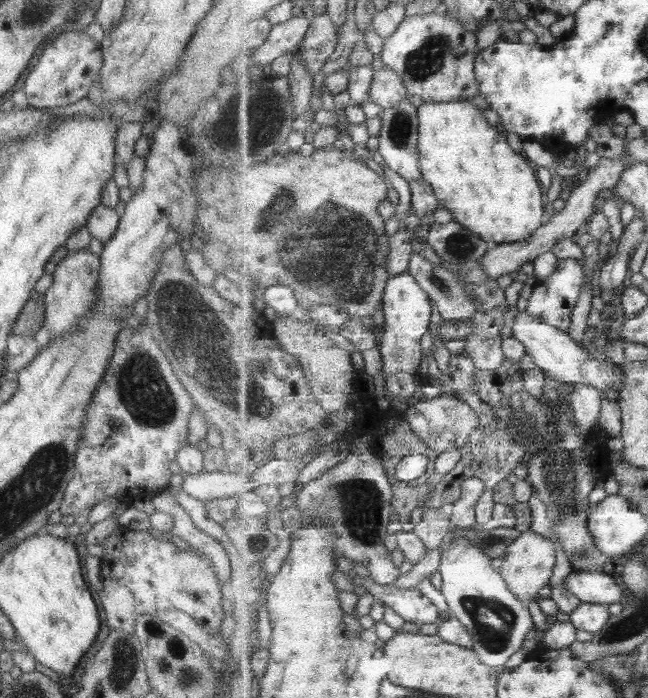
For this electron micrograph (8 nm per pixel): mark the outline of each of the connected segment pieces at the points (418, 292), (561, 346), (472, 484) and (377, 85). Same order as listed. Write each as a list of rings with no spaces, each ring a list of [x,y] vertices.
[[[409,272],[399,274],[390,278],[383,296],[383,306],[386,320],[381,334],[380,351],[384,361],[384,378],[403,371],[418,372],[421,356],[423,356],[420,340],[427,332],[430,332],[429,324],[431,324],[431,312],[433,312],[429,294],[419,286],[417,279]]]
[[[528,310],[519,311],[514,318],[512,335],[525,345],[526,354],[531,356],[534,364],[543,370],[547,378],[568,385],[585,383],[596,386],[603,394],[609,392],[609,389],[619,389],[621,392],[622,367],[620,365],[615,365],[604,358],[593,359],[589,352],[583,346],[579,346],[579,343],[575,343],[575,340],[567,332],[533,318]]]
[[[480,478],[470,480],[462,497],[452,504],[450,519],[453,526],[472,528],[477,523],[476,506],[486,490],[486,484]]]
[[[384,66],[376,69],[373,75],[368,100],[385,110],[400,105],[407,93],[408,88],[403,77],[390,66]]]

